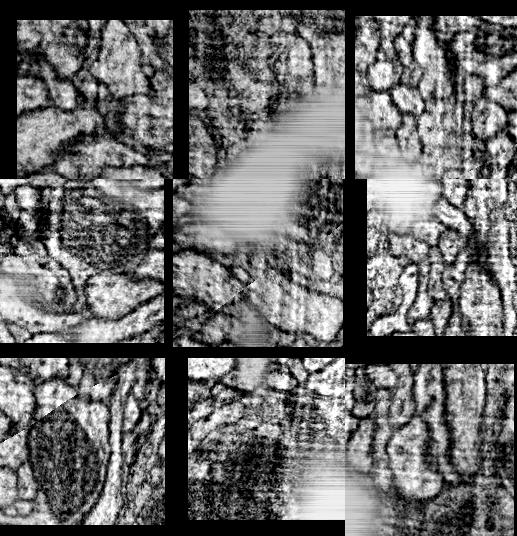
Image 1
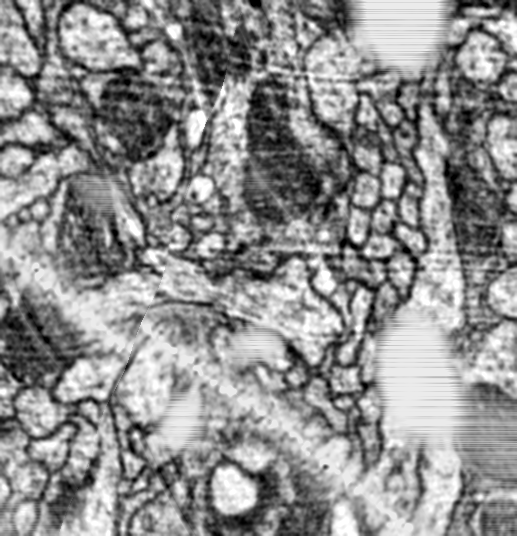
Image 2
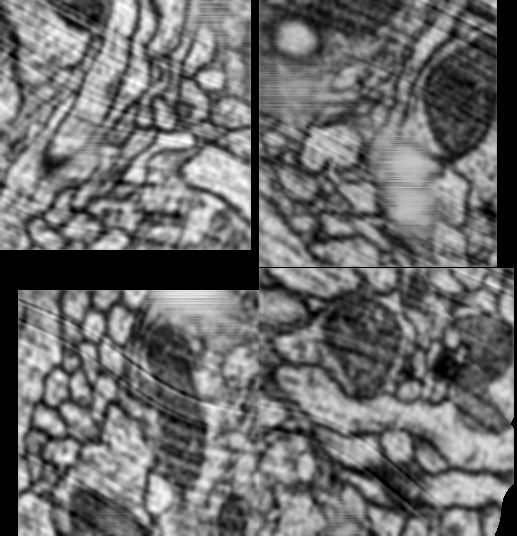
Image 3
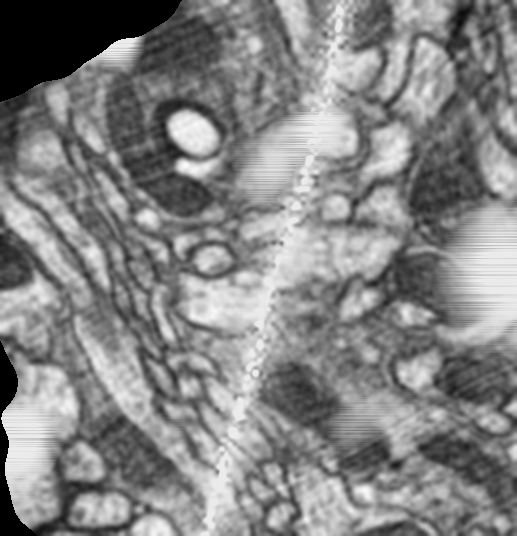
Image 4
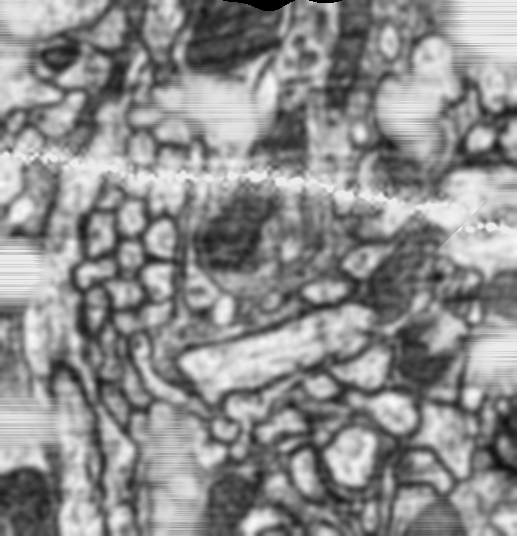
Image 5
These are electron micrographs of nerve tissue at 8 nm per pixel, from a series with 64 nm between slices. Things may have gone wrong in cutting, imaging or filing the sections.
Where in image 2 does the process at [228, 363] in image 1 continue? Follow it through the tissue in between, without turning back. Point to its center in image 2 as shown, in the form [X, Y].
[145, 387]

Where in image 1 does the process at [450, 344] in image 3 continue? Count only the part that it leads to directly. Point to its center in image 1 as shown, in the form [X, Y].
[13, 264]

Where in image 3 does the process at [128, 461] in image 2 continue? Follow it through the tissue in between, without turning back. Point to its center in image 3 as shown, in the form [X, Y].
[378, 113]

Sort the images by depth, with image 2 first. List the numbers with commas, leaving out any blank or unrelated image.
2, 4, 5, 3, 1

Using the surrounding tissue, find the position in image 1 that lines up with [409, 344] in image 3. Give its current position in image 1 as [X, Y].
[46, 239]

